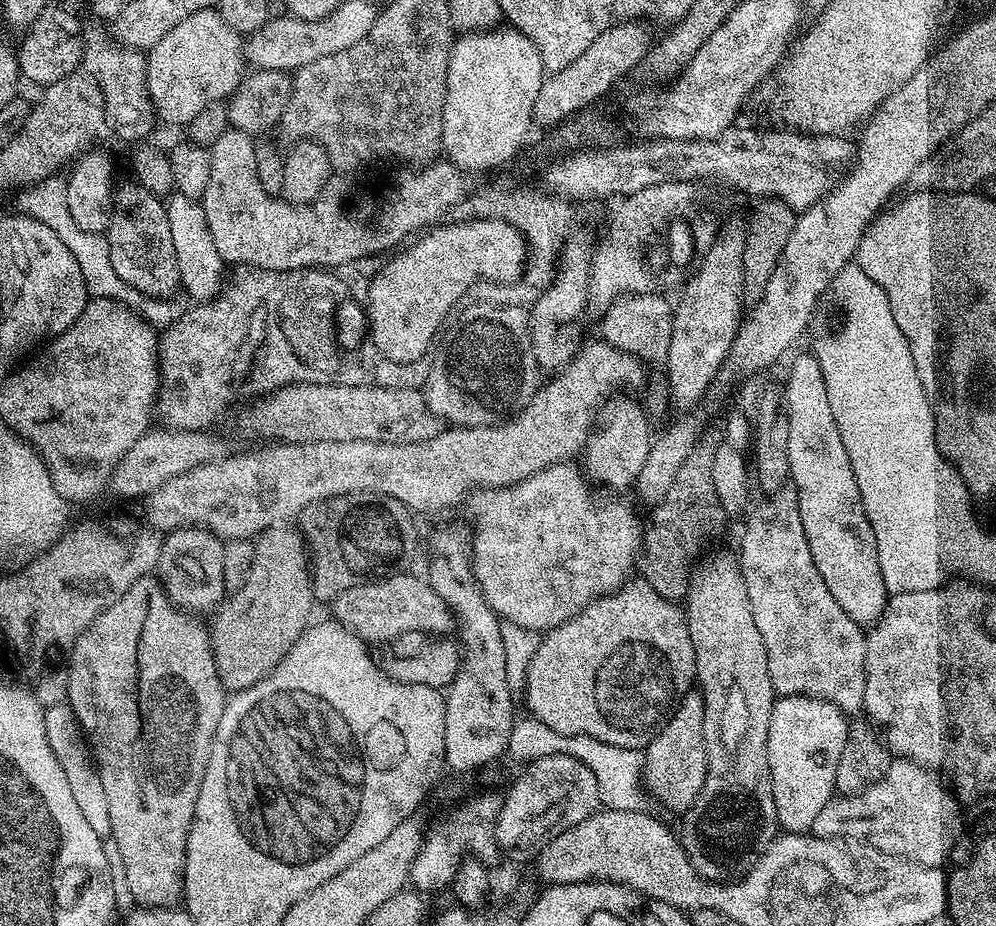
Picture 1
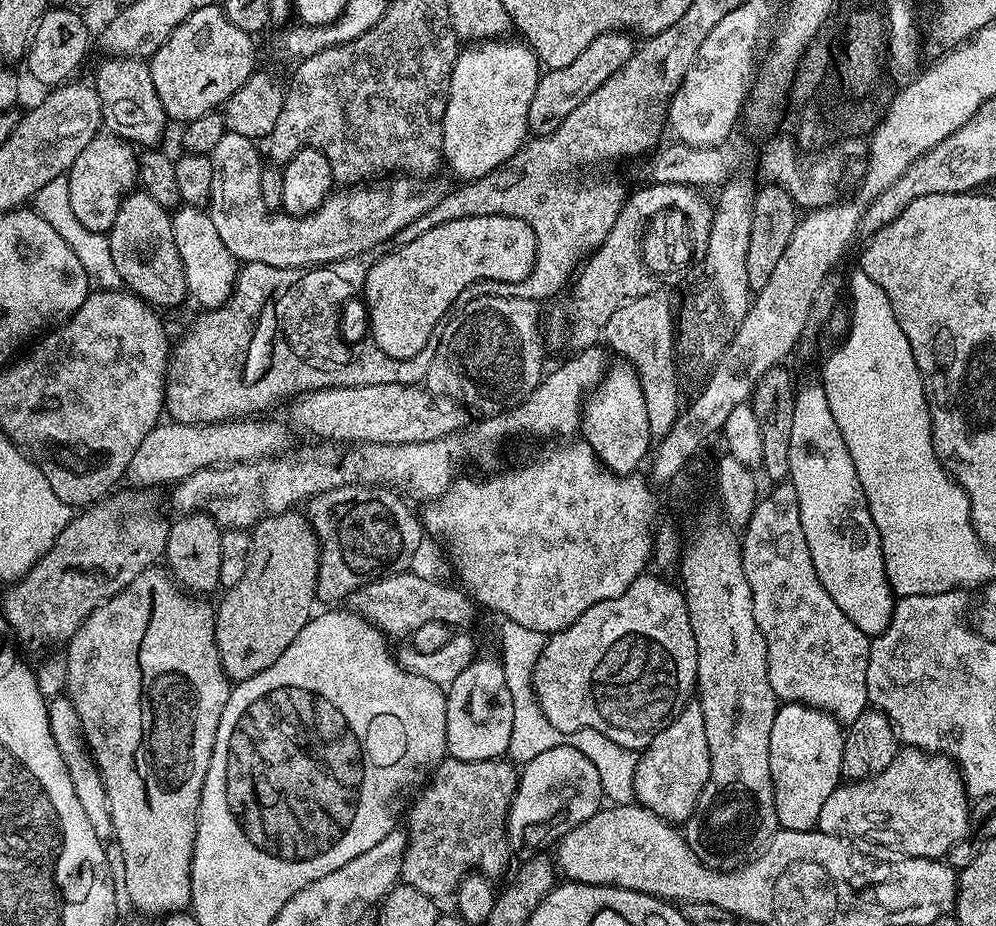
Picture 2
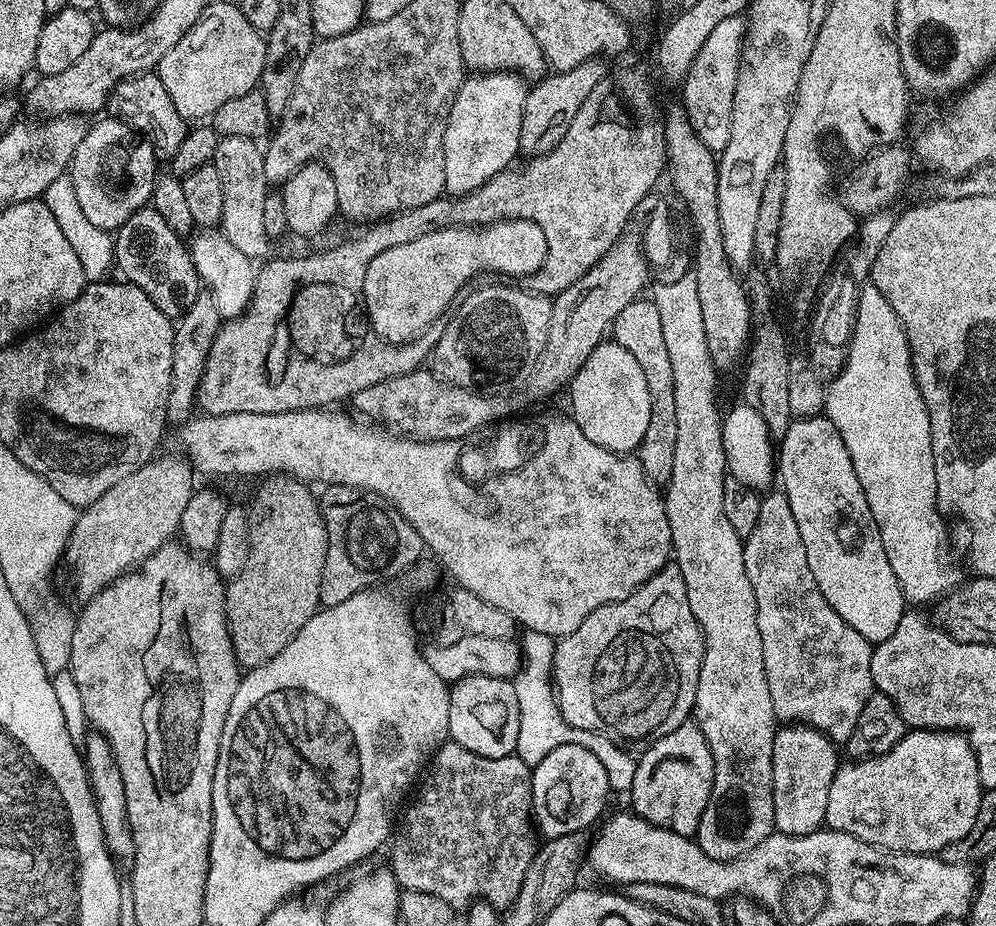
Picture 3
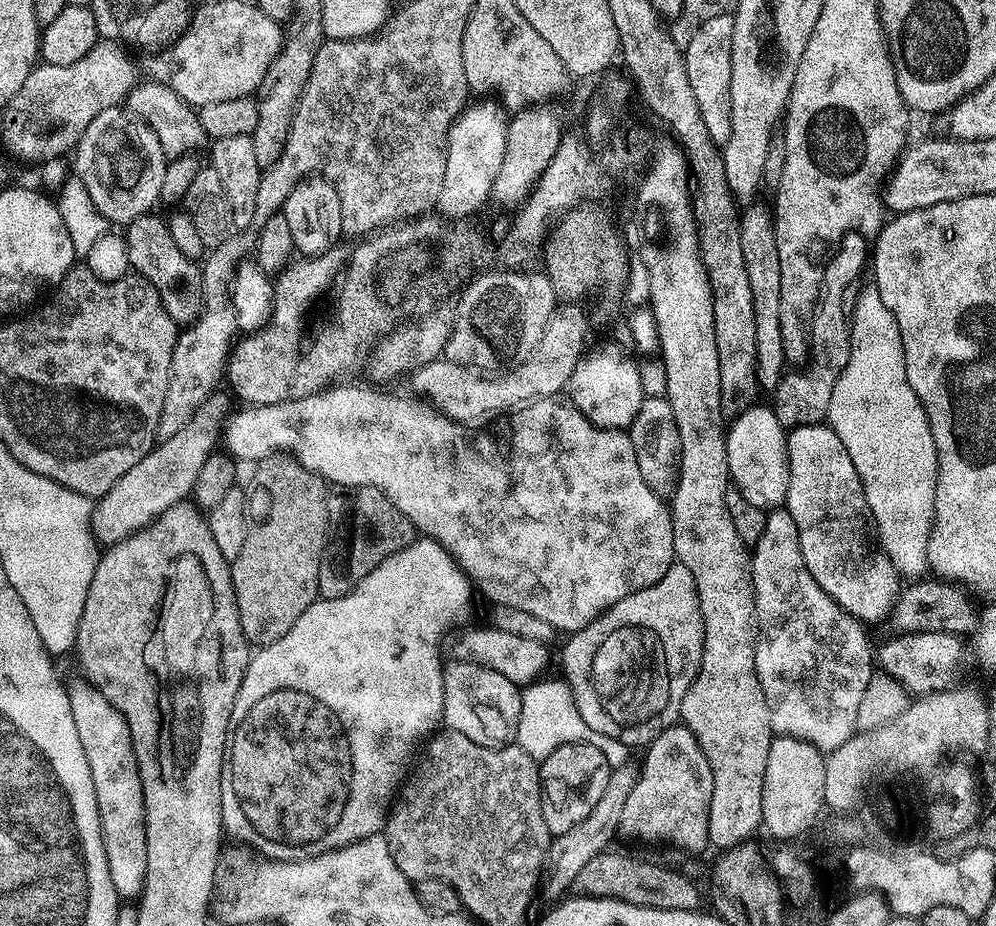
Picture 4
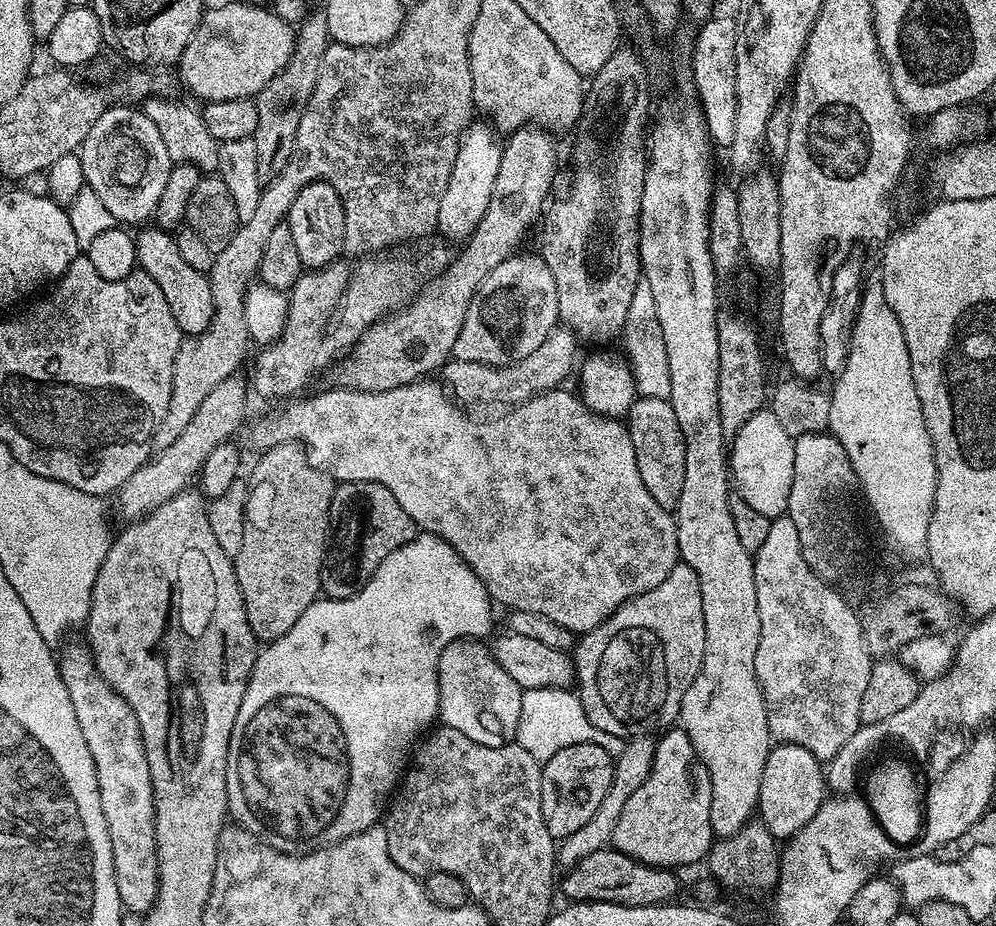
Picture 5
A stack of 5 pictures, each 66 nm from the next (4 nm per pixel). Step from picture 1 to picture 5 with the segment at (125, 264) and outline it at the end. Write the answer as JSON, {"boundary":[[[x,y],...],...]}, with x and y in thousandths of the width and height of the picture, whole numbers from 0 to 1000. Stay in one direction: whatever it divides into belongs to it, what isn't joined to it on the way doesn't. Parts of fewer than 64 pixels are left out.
{"boundary":[[[145,244],[136,252],[137,284],[140,293],[151,296],[155,305],[159,305],[159,311],[167,321],[171,329],[171,339],[175,339],[175,348],[179,348],[182,360],[186,364],[201,363],[211,352],[211,348],[217,338],[215,322],[211,313],[211,305],[208,297],[195,287],[189,286],[183,274],[179,274],[177,256],[172,249],[160,244]]]}

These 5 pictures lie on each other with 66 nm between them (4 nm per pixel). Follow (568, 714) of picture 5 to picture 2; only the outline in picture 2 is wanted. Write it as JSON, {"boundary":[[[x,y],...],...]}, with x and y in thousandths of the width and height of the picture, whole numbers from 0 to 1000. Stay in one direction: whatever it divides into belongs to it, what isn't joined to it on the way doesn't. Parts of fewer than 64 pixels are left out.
{"boundary":[[[503,668],[501,673],[502,700],[506,703],[504,716],[508,728],[508,741],[512,741],[512,758],[516,758],[516,785],[512,787],[512,806],[508,813],[509,820],[519,827],[525,827],[531,825],[536,819],[540,819],[540,814],[544,814],[544,810],[552,810],[556,806],[571,803],[580,810],[584,810],[584,814],[588,814],[588,819],[592,819],[592,823],[596,823],[596,832],[600,832],[600,840],[604,844],[606,860],[609,863],[612,862],[611,865],[614,868],[636,867],[639,859],[637,836],[639,835],[640,813],[629,806],[620,806],[620,801],[612,801],[612,797],[608,797],[608,793],[600,793],[591,786],[582,786],[578,790],[561,790],[556,784],[552,784],[548,771],[542,766],[542,759],[534,740],[534,719],[538,716],[538,712],[542,710],[542,701],[545,700],[548,690],[547,684],[540,680],[532,680],[529,676],[524,676],[515,670]]]}

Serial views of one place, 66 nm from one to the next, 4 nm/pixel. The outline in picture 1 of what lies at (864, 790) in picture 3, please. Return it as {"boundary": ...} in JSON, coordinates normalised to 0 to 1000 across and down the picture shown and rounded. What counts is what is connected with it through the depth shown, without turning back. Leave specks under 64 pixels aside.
{"boundary":[[[899,820],[893,824],[890,837],[871,853],[857,859],[836,861],[819,882],[814,900],[827,905],[867,908],[893,923],[932,936],[945,936],[966,898],[966,870],[959,856],[949,843],[946,846],[943,838],[945,837],[939,830],[931,830],[915,821]]]}

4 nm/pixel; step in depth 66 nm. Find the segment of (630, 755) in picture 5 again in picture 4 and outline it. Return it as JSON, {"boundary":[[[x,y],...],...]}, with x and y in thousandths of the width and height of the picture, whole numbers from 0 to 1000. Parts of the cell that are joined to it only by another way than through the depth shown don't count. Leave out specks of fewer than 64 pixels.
{"boundary":[[[635,827],[611,833],[608,853],[604,853],[600,870],[596,870],[596,875],[592,875],[592,879],[588,879],[588,883],[584,883],[580,892],[572,892],[572,896],[553,904],[548,930],[548,949],[544,959],[545,962],[550,962],[554,974],[561,973],[567,967],[565,963],[577,956],[580,944],[584,944],[588,931],[592,931],[592,927],[596,927],[601,920],[607,919],[612,913],[610,910],[617,905],[618,898],[623,897],[624,874],[629,871],[629,862],[633,862],[633,853],[637,853],[640,837],[640,830]]]}

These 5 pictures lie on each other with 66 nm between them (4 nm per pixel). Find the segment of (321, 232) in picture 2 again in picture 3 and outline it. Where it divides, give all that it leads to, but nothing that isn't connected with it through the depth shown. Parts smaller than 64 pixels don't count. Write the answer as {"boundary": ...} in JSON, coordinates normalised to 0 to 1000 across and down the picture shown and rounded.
{"boundary":[[[224,148],[219,153],[217,172],[219,192],[223,192],[223,235],[219,243],[229,260],[243,274],[260,279],[268,278],[271,257],[267,254],[267,244],[263,244],[263,227],[267,211],[265,193],[265,166],[262,157],[247,149]]]}

